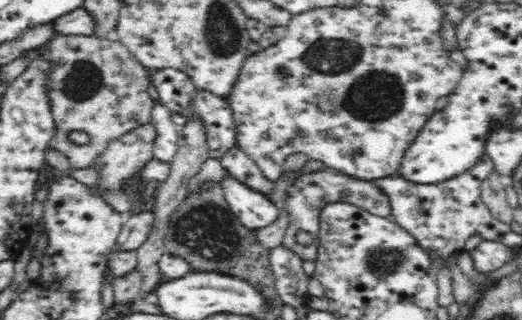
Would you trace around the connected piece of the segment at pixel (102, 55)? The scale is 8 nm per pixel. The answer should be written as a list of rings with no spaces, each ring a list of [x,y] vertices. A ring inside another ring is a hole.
[[[54,33],[43,50],[38,47],[22,55],[28,61],[45,57],[51,65],[48,96],[56,131],[49,148],[63,154],[73,169],[95,165],[95,160],[107,150],[109,142],[119,140],[124,134],[150,122],[155,103],[147,92],[149,74],[141,70],[139,61],[133,70],[133,56],[120,41]],[[119,70],[133,70],[135,74]]]

